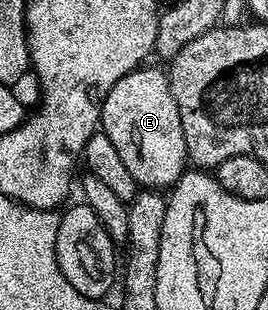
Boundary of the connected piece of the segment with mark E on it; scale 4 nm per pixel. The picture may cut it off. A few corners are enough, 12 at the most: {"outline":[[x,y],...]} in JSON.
{"outline":[[130,71],[101,131],[140,188],[189,167],[168,72]]}

